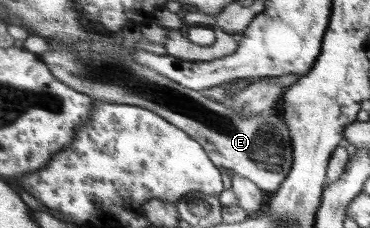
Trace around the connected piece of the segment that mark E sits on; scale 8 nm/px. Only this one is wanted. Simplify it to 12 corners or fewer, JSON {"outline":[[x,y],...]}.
{"outline":[[46,51],[62,83],[147,107],[218,166],[276,192],[293,145],[278,112],[238,114],[128,57]]}

